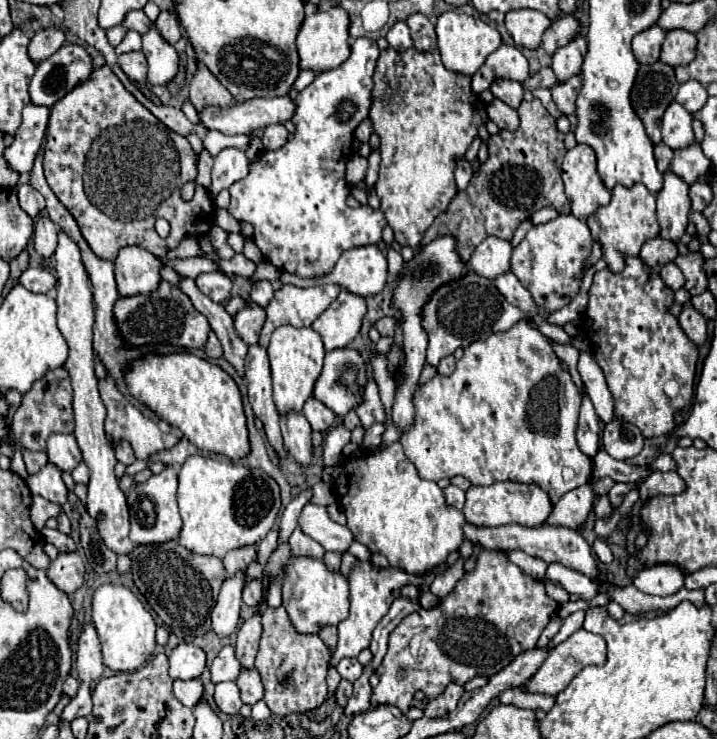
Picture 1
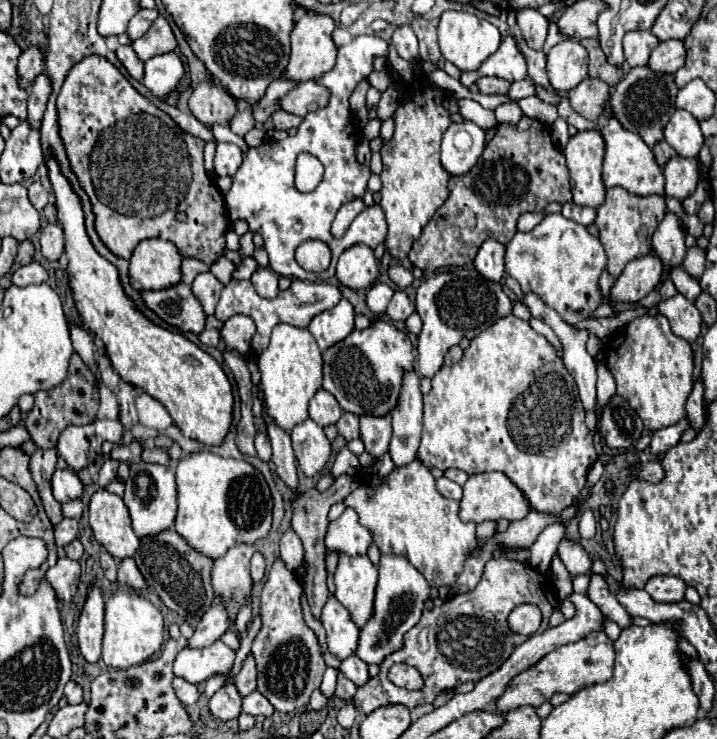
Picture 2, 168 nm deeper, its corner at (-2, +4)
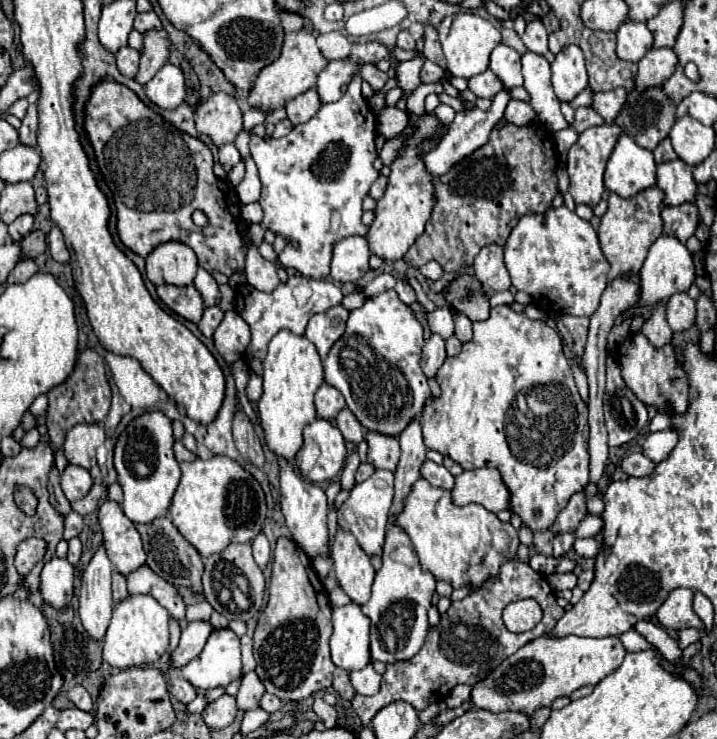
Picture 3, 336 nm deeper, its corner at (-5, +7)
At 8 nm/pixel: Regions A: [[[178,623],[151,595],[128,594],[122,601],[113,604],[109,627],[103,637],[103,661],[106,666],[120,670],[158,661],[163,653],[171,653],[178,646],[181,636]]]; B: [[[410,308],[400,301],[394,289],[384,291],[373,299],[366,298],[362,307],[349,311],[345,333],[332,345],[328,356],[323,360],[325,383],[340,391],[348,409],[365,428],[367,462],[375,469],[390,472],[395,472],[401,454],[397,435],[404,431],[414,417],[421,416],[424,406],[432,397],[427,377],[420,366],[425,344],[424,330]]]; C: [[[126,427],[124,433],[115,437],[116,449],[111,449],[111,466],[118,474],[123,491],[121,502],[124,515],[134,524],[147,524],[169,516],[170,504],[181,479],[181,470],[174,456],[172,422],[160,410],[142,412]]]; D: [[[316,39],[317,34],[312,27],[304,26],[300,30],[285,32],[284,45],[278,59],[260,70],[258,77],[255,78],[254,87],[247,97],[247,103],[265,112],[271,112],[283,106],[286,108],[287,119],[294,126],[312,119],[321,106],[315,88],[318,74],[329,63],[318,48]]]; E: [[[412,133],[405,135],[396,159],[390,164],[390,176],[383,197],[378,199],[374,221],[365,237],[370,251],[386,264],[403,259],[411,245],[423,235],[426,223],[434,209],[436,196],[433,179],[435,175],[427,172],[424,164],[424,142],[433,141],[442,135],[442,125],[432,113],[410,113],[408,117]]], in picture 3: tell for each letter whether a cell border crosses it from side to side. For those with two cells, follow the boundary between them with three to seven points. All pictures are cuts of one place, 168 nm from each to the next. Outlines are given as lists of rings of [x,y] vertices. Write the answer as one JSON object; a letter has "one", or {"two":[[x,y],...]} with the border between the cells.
{"A":{"two":[[170,617],[168,619],[167,650]]},"B":{"two":[[365,430],[384,432],[387,435],[396,436]]},"C":"one","D":{"two":[[314,88],[308,88],[290,98],[283,106]]},"E":"one"}

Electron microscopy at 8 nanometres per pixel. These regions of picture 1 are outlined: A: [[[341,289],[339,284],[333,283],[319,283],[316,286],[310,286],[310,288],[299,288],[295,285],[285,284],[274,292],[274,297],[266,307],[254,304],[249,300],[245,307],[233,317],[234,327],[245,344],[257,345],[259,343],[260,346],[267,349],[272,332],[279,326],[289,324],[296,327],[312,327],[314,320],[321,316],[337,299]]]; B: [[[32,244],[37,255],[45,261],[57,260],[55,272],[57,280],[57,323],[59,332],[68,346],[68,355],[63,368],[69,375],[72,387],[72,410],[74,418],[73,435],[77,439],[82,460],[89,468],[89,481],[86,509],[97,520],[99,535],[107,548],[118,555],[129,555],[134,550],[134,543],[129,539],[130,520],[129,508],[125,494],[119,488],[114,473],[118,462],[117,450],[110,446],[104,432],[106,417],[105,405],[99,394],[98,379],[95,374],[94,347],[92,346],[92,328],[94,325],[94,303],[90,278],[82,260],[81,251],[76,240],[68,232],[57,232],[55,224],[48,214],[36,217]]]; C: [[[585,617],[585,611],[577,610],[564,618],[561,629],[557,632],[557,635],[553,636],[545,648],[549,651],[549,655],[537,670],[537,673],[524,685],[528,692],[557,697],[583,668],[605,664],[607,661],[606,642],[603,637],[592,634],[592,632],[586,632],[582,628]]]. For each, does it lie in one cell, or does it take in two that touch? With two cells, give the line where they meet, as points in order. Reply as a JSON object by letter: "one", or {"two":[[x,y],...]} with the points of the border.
{"A":{"two":[[265,307],[265,319],[258,335],[258,342]]},"B":{"two":[[58,233],[57,244],[52,258]]},"C":{"two":[[581,627],[573,631],[549,651]]}}

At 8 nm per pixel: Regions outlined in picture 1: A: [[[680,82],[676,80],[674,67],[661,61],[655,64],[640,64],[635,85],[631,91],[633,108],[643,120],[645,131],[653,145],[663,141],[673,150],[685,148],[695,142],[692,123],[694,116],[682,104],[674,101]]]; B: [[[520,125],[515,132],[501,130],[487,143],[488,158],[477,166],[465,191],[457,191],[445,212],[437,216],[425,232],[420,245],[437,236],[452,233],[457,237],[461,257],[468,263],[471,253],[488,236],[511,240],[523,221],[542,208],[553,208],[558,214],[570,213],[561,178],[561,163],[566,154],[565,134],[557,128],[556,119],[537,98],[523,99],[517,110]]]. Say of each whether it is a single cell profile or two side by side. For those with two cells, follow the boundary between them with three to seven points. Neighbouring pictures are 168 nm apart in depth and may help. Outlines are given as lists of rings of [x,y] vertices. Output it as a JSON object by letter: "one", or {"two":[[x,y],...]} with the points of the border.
{"A":{"two":[[674,101],[664,110],[660,119],[662,140]]},"B":"one"}

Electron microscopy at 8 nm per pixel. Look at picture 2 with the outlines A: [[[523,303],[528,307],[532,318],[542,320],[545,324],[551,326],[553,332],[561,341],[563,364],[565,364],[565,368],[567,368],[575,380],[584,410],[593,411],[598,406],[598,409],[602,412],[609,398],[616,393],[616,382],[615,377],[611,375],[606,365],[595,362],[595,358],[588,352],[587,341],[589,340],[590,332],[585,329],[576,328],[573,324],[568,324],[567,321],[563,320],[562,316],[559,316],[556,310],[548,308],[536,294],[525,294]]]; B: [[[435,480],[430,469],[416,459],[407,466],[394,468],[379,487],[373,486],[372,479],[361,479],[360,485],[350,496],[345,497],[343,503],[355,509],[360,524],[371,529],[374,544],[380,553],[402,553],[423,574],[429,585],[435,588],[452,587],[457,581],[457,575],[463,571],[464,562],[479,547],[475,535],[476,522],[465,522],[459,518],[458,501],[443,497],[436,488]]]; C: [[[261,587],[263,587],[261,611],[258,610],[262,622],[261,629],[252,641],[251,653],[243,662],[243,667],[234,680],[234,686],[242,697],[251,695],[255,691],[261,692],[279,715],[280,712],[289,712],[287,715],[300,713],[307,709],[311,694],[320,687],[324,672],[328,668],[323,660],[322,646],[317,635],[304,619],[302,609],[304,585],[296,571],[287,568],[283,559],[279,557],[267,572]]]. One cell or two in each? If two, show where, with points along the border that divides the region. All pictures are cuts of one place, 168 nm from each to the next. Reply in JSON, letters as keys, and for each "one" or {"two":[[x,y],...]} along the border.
{"A":{"two":[[598,364],[596,366],[597,378],[595,385],[595,402],[597,405]]},"B":"one","C":{"two":[[251,652],[255,665],[256,688],[258,690]]}}

